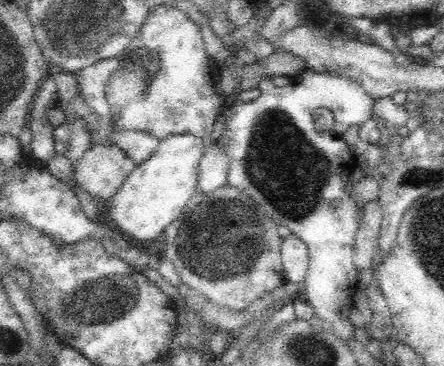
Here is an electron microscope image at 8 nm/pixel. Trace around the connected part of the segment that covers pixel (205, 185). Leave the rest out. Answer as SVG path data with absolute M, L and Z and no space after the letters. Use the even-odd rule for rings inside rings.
M217 141L202 155L198 167L197 190L202 194L214 192L227 181L229 158Z

